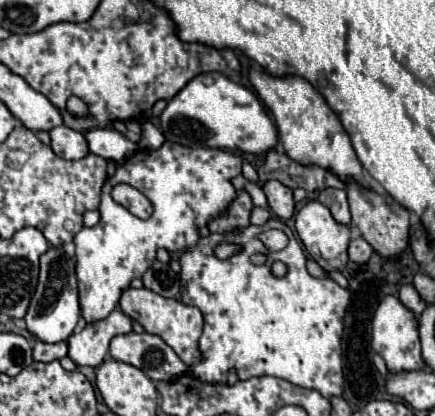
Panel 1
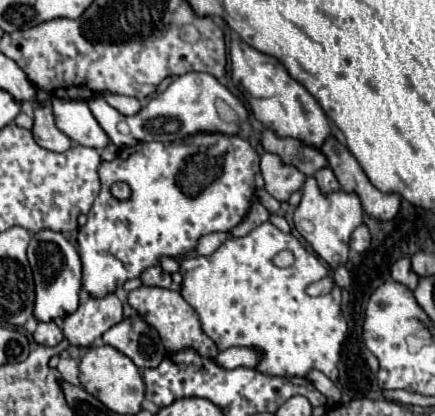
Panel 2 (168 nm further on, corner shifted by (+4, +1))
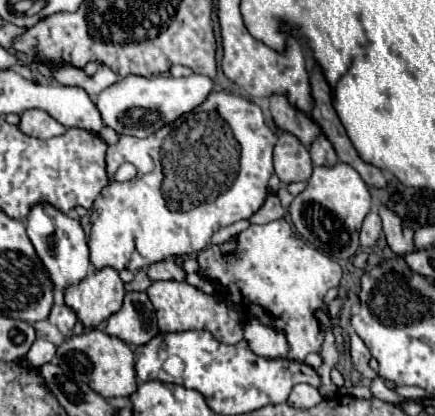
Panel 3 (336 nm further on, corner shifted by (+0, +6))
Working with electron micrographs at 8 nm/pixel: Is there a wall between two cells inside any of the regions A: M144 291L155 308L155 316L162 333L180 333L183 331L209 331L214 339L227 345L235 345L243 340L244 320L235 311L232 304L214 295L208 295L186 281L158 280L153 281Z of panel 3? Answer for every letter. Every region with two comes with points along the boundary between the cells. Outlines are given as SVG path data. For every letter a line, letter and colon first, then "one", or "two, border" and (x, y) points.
A: one

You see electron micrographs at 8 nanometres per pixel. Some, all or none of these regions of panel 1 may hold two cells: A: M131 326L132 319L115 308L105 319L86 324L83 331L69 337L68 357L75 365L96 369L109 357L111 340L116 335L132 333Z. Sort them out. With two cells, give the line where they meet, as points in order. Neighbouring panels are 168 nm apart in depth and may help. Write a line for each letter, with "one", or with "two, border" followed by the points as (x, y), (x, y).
A: one

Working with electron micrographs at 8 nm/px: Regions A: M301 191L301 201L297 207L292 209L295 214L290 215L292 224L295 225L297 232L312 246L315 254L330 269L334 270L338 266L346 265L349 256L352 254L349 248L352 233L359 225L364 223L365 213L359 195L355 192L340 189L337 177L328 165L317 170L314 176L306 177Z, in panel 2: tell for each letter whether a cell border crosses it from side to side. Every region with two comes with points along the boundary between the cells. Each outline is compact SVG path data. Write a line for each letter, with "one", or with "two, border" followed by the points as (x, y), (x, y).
A: two, border (314, 176), (323, 191), (328, 192), (339, 189)

